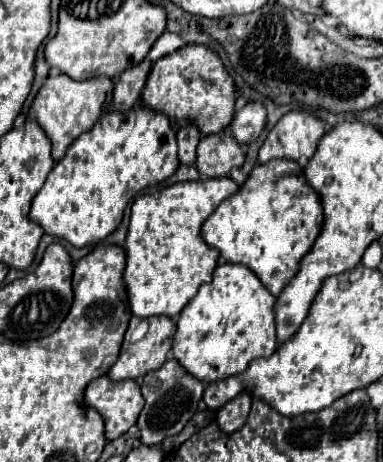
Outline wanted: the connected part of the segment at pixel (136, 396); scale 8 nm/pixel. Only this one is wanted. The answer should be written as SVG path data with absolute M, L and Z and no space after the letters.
M106 375L94 379L86 387L84 399L102 415L106 423L106 437L110 441L124 435L136 423L144 407L138 381L124 379L120 383L112 383Z

